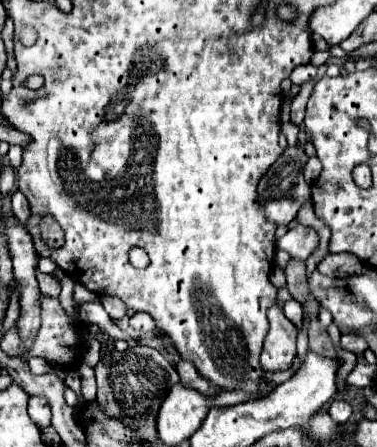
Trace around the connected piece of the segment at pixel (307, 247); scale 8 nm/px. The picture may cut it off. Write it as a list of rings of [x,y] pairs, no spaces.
[[[301,223],[293,225],[279,241],[277,241],[277,247],[287,251],[291,257],[297,257],[297,259],[307,259],[315,247],[319,245],[319,237],[317,237],[317,231],[311,229],[311,227],[305,227]]]

